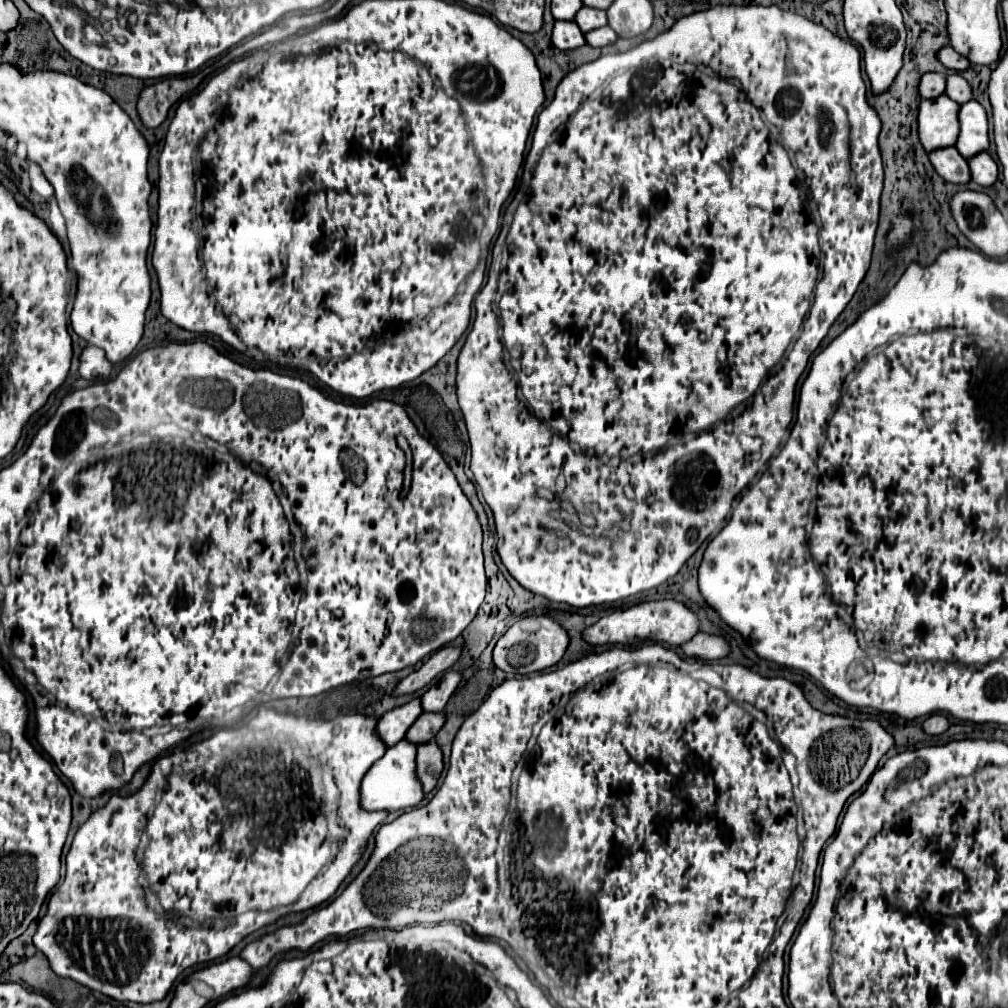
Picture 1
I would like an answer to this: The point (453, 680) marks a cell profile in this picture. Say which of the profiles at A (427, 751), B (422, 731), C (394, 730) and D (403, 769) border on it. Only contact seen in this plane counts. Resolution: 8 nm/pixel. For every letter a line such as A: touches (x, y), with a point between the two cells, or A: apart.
A: apart
B: touches (433, 711)
C: touches (421, 704)
D: apart

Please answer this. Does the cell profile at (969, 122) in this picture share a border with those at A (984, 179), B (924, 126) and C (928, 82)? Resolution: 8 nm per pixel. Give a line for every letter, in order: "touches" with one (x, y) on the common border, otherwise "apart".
A: touches (977, 153)
B: touches (959, 125)
C: apart

